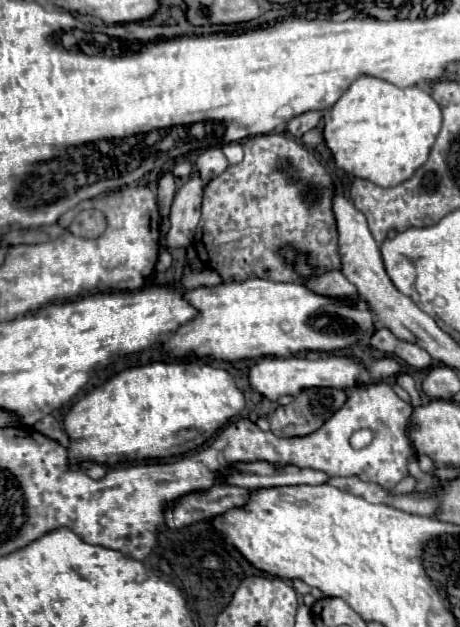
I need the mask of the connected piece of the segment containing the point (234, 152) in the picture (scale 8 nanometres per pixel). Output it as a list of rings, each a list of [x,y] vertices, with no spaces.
[[[225,143],[221,149],[223,149],[229,165],[237,165],[243,159],[243,149],[239,143]]]

